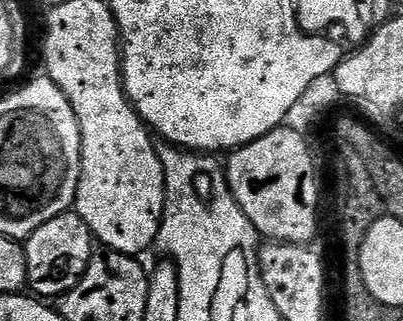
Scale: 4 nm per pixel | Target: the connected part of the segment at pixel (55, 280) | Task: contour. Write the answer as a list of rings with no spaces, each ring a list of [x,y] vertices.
[[[74,210],[65,211],[57,218],[49,218],[49,222],[33,230],[33,234],[25,241],[30,291],[39,298],[62,298],[74,290],[91,261],[91,244],[91,227]]]

